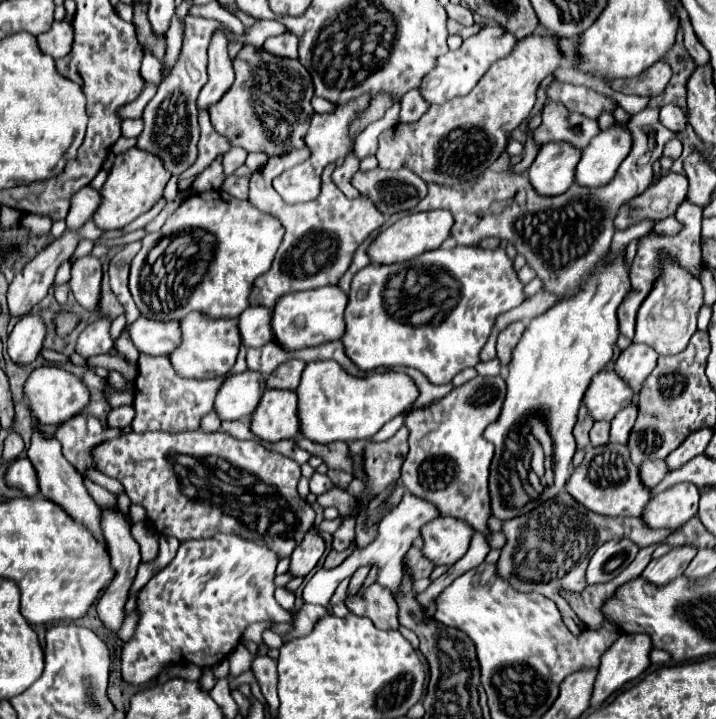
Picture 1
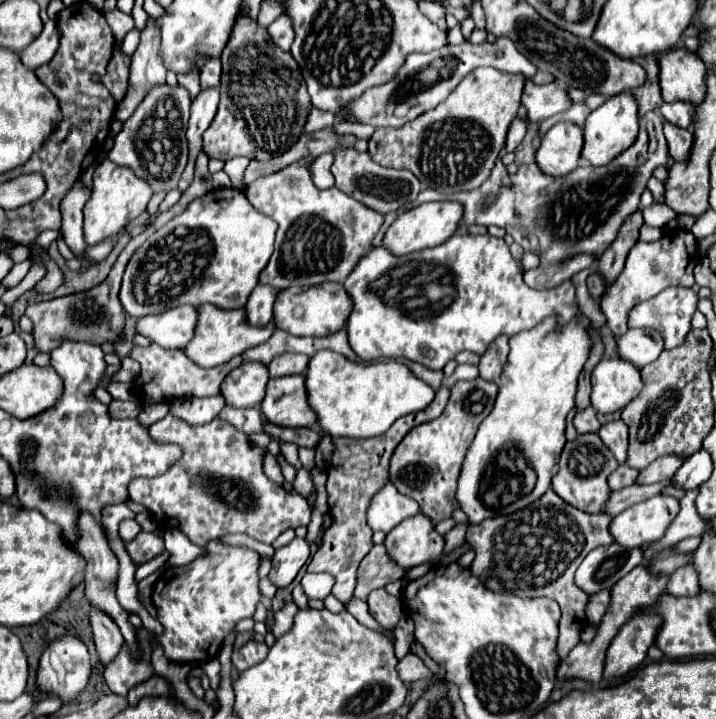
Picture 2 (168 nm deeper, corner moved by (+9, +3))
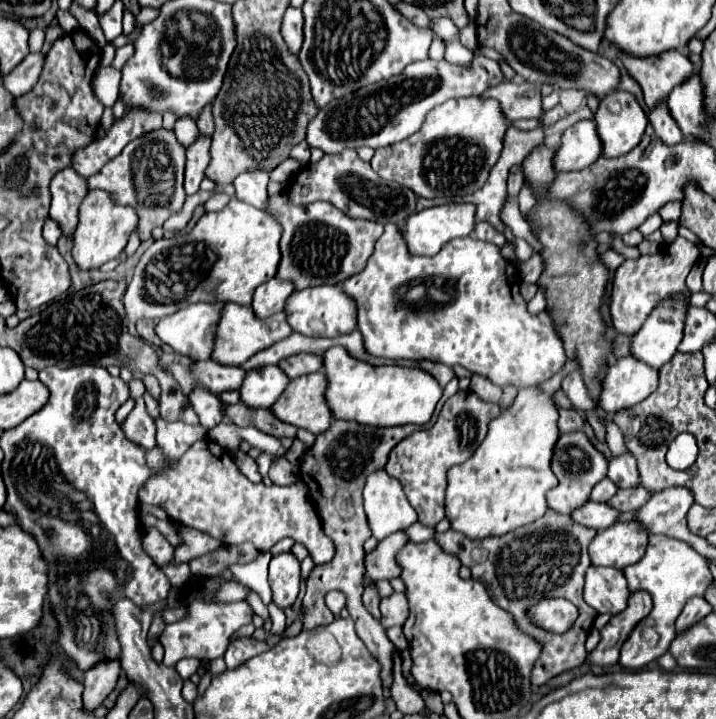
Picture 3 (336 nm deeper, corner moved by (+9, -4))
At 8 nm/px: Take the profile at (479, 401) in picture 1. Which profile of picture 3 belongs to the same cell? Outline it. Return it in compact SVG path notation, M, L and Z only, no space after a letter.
M461 390L445 402L437 422L431 428L413 432L407 436L407 440L401 440L391 450L385 470L389 476L401 482L403 492L419 514L419 522L423 526L435 526L445 518L445 488L449 468L465 462L475 452L487 434L487 424L499 416L499 412L499 404L485 402L471 390Z

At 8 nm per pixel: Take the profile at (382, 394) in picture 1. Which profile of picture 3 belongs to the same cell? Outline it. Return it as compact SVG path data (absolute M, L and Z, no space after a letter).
M329 348L323 354L323 370L327 376L325 400L335 420L357 422L365 426L423 426L431 420L441 398L441 388L431 374L407 366L371 366L347 356L345 348Z

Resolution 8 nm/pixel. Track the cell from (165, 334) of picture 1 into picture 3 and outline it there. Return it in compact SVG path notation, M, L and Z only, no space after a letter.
M191 304L171 316L165 316L155 326L155 334L177 354L193 360L209 360L219 308L223 308L223 304Z

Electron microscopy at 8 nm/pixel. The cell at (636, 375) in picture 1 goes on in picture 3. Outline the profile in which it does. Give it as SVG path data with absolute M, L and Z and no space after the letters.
M661 304L643 322L641 330L631 338L631 356L659 370L677 352L677 344L683 338L683 312L687 304Z

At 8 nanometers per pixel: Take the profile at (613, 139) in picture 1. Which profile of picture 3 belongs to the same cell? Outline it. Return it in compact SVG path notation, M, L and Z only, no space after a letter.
M615 90L599 102L595 124L603 144L603 156L617 158L639 144L647 126L647 116L633 94Z

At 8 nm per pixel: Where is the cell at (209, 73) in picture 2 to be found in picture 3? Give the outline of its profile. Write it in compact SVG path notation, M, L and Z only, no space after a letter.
M207 104L207 106L201 110L201 114L199 114L199 118L197 118L197 126L199 126L199 132L203 132L203 134L211 134L211 132L213 132L211 104Z

